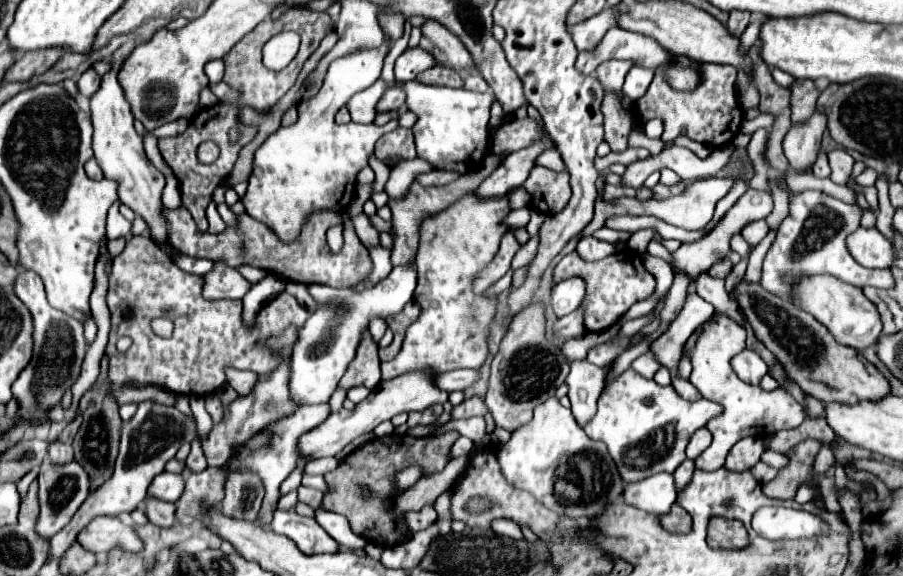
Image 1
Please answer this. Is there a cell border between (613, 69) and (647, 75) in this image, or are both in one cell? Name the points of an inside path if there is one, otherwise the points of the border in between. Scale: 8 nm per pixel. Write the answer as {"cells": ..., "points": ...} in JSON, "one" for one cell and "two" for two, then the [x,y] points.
{"cells":"two","points":[[633,101],[630,97],[627,97],[623,93],[622,86],[625,82],[626,74],[635,65]]}

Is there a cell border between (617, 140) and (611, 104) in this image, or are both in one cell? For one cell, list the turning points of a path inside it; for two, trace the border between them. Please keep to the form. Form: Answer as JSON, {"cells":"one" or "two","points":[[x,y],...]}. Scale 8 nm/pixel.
{"cells":"one","points":[[611,138]]}

